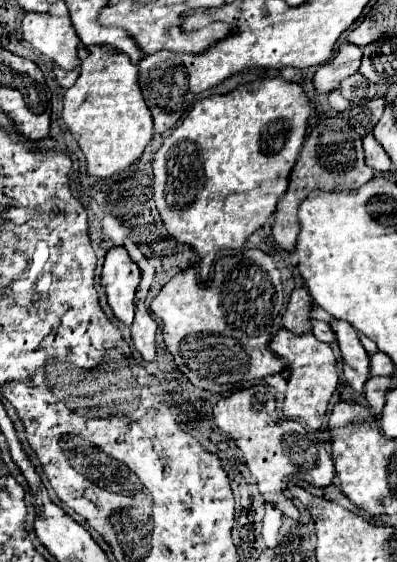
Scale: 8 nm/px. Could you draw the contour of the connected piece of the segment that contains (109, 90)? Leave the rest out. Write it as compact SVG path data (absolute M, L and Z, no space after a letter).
M89 45L79 49L81 74L63 96L63 122L77 140L87 160L87 174L111 178L129 168L153 138L153 120L137 84L137 66L127 54L110 46Z

